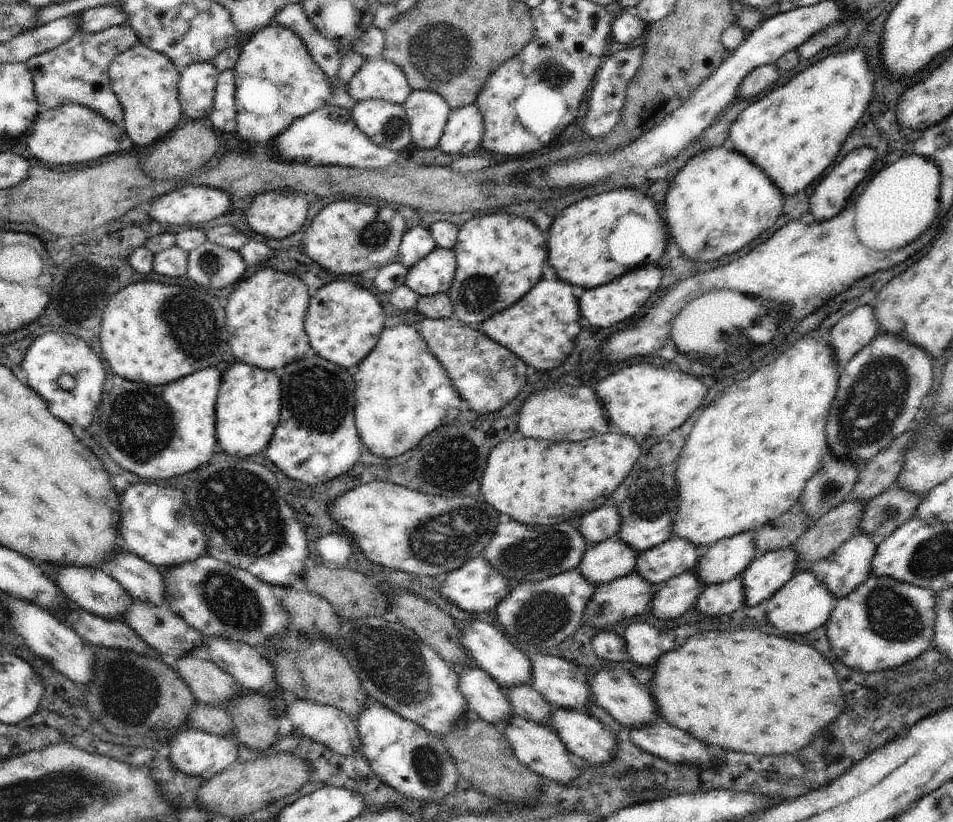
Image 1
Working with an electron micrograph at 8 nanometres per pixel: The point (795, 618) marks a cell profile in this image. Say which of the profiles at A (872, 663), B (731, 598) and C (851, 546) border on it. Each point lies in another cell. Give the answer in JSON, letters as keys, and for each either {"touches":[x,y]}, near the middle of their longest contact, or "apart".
{"A":{"touches":[831,610]},"B":"apart","C":{"touches":[824,585]}}

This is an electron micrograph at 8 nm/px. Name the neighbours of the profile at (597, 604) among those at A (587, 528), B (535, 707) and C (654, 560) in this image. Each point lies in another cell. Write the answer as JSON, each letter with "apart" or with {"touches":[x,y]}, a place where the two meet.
{"A":"apart","B":"apart","C":{"touches":[645,579]}}

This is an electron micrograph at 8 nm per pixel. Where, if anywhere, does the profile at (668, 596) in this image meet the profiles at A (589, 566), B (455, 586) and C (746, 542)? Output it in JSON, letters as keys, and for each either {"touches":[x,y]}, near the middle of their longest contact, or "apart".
{"A":"apart","B":"apart","C":{"touches":[697,578]}}

